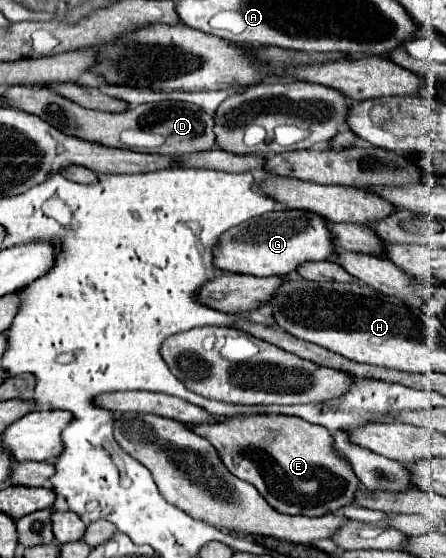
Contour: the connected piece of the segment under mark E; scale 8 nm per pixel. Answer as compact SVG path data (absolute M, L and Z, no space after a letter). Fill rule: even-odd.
M242 414L220 418L216 422L192 426L196 434L206 438L224 466L240 480L250 482L270 506L282 514L324 516L352 504L360 482L356 474L334 454L330 446L332 434L324 426L310 424L296 416L270 414ZM258 458L258 482L256 482Z

